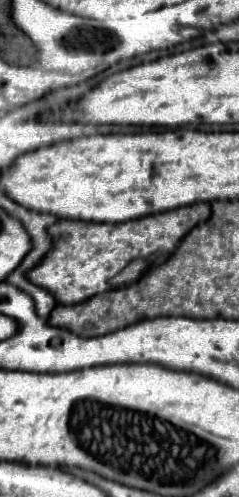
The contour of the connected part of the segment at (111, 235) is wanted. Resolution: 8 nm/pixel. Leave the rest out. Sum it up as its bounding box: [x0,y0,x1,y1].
[26,203,210,305]

